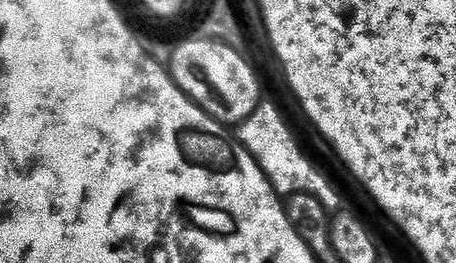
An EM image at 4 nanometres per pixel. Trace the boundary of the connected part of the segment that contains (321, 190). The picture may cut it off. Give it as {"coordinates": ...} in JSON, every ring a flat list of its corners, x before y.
{"coordinates":[[267,101,260,102,259,107,250,117,238,124,237,138,241,146,251,154,253,161,261,165,265,177,269,177,273,189,280,197,296,195,299,191,304,191,317,197,317,201,321,201,328,209,334,209,338,205,339,195,335,192,334,185,311,164,310,157,303,152,302,145,295,140,290,125,283,120,282,113,273,104]]}

